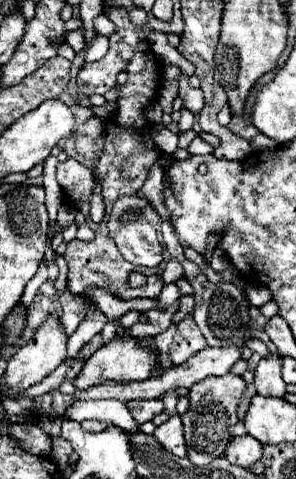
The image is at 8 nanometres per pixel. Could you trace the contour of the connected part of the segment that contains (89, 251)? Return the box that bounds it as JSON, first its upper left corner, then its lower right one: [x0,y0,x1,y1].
[65,231,169,299]

